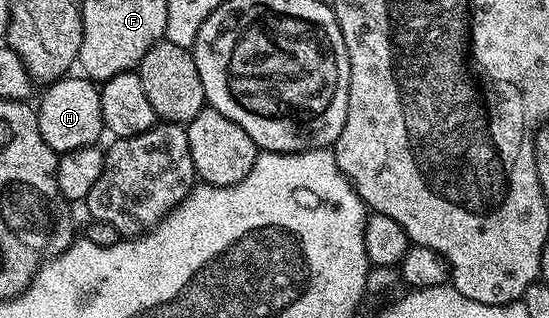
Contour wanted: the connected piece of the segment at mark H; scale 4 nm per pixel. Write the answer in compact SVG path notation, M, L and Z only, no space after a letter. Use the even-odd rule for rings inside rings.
M89 79L55 80L42 96L38 108L36 104L36 131L42 140L56 154L74 152L78 148L88 148L95 143L98 135L103 135L102 111L99 104L99 89Z

